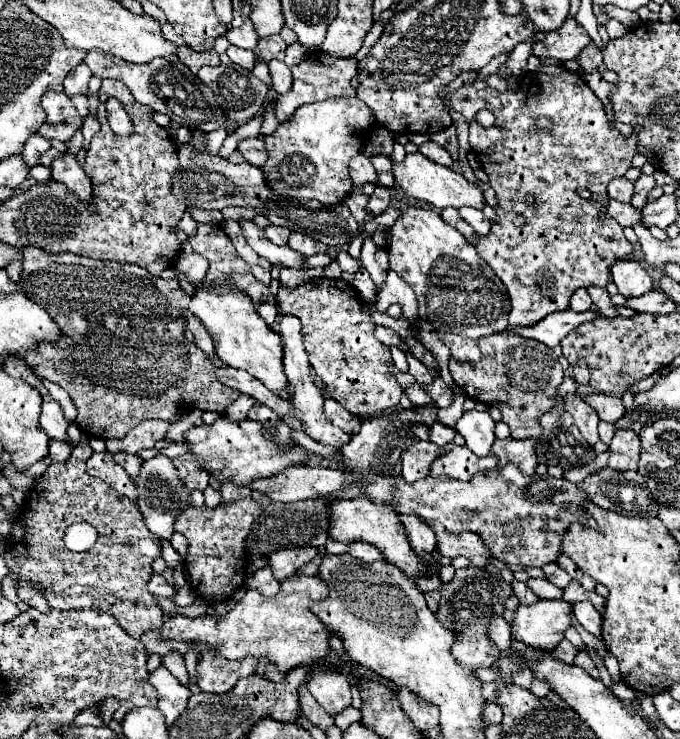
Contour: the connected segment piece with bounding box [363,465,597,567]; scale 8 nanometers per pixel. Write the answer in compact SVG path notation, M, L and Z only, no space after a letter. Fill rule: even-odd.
M505 465L495 473L481 471L469 481L457 481L447 477L425 477L409 485L403 477L381 475L373 483L363 485L365 497L375 503L387 503L395 511L419 513L425 521L439 521L451 533L471 531L477 533L491 549L493 557L503 563L517 563L523 567L543 567L559 557L561 539L569 523L581 521L589 527L597 527L593 519L579 517L565 511L567 503L583 505L587 495L565 479L549 475L527 477L513 465ZM395 485L395 487L393 487Z

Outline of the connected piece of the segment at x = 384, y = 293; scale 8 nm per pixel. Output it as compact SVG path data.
M395 271L387 273L385 285L379 289L377 307L379 307L379 311L385 313L391 303L398 303L403 310L404 317L409 321L414 321L419 317L418 301L415 293Z

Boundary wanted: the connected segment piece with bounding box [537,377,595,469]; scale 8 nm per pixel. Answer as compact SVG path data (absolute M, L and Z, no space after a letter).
M573 377L563 379L563 383L559 385L559 391L555 393L555 407L551 411L547 411L547 415L539 417L539 423L543 427L543 435L541 435L541 439L537 439L537 459L543 465L559 465L563 469L569 469L573 465L583 465L583 463L589 463L595 459L593 447L589 447L585 443L579 429L573 425L571 415L563 407L563 395L569 395L569 393L571 395L575 393L575 379Z

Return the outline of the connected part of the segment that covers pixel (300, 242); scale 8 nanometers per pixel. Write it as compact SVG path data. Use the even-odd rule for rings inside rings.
M291 233L289 237L289 245L293 247L293 251L299 251L301 255L317 255L317 253L325 253L329 247L307 237L301 233Z

